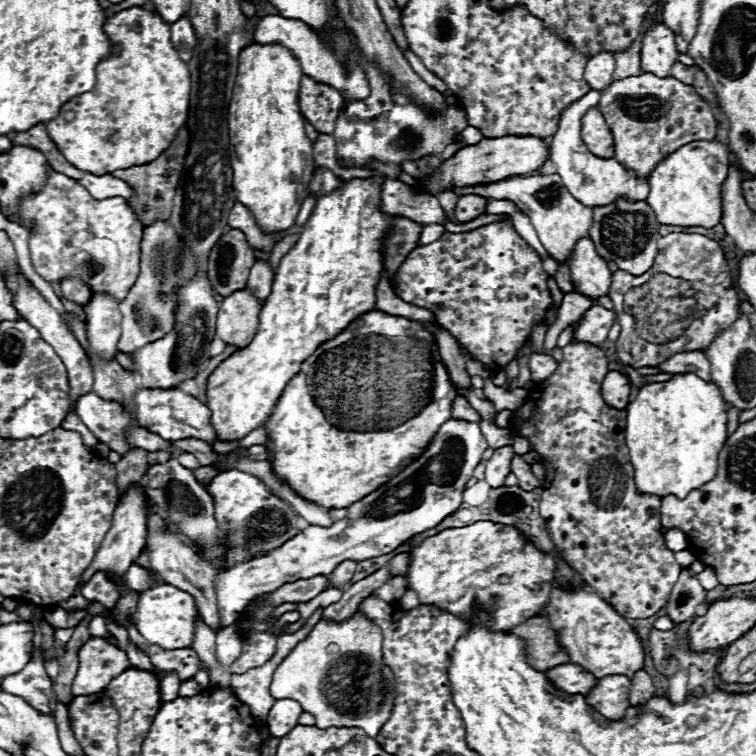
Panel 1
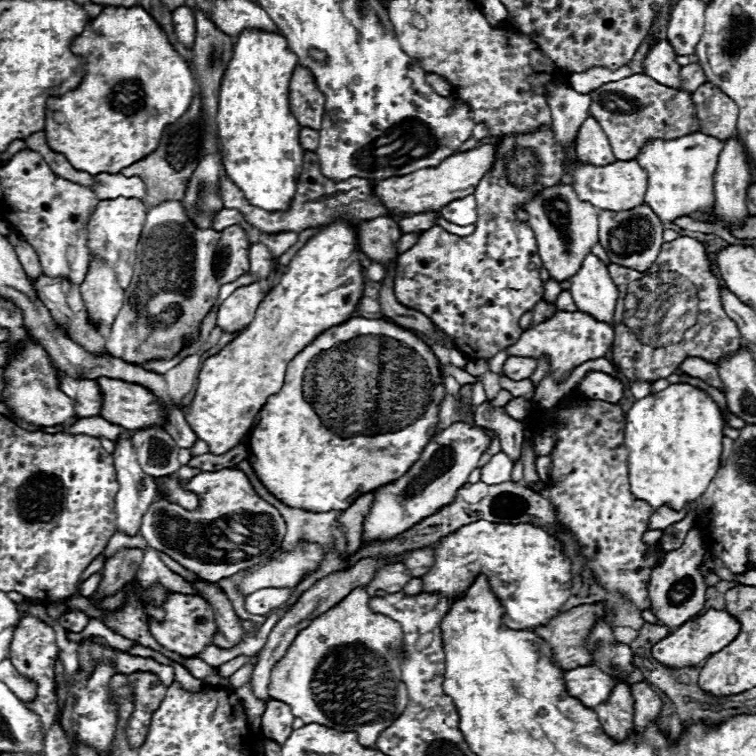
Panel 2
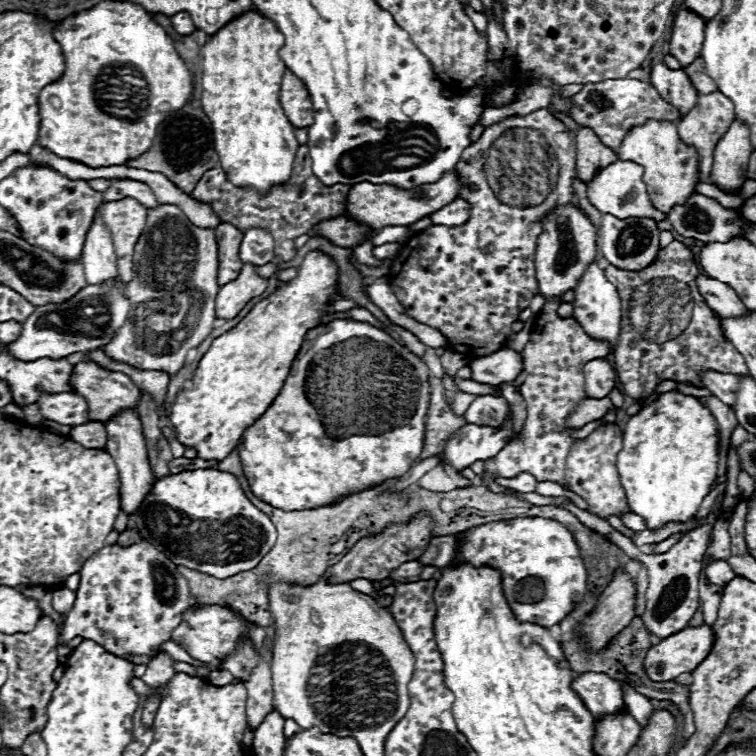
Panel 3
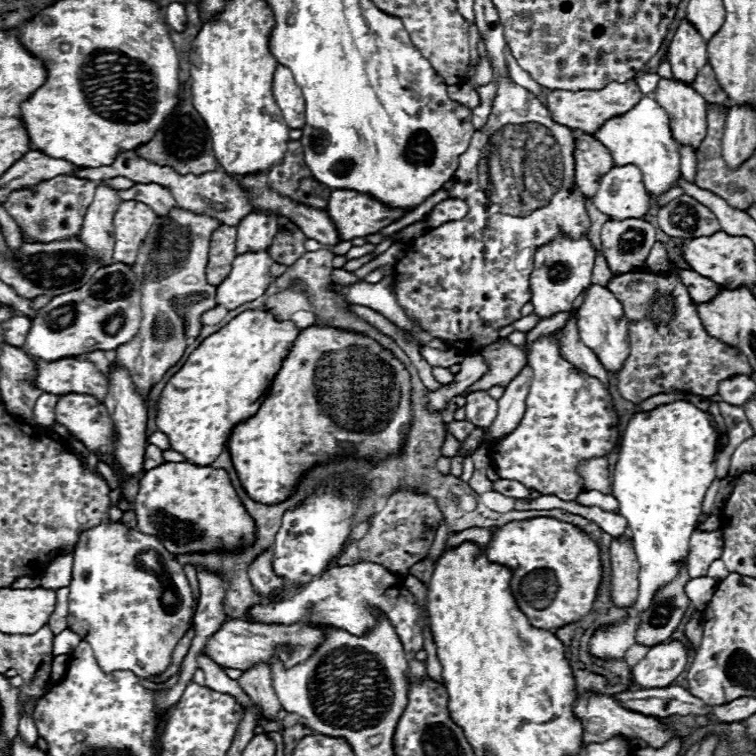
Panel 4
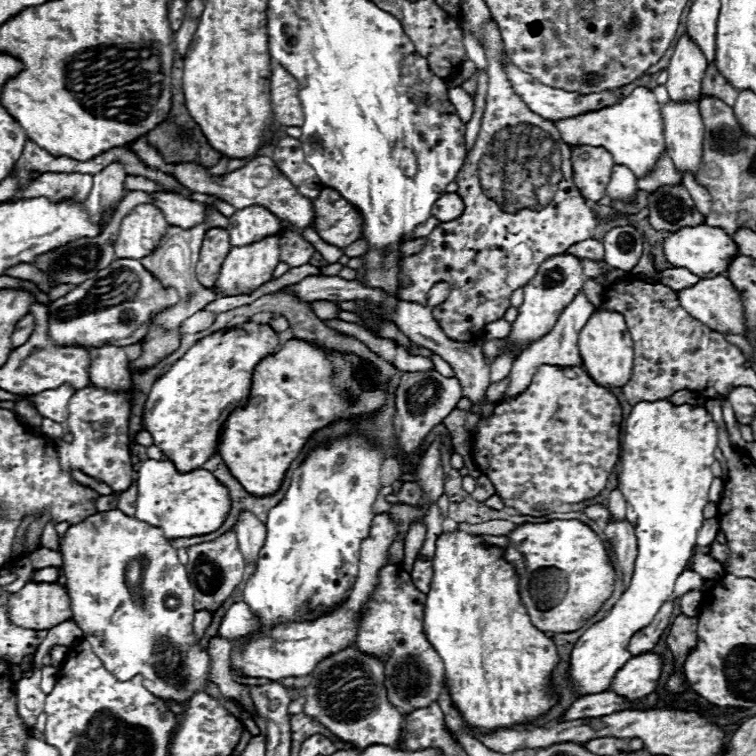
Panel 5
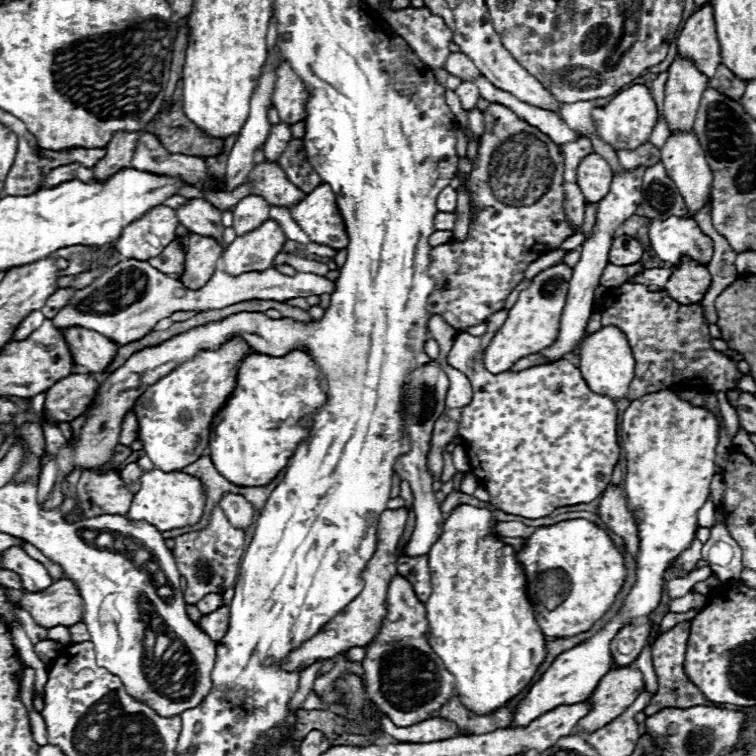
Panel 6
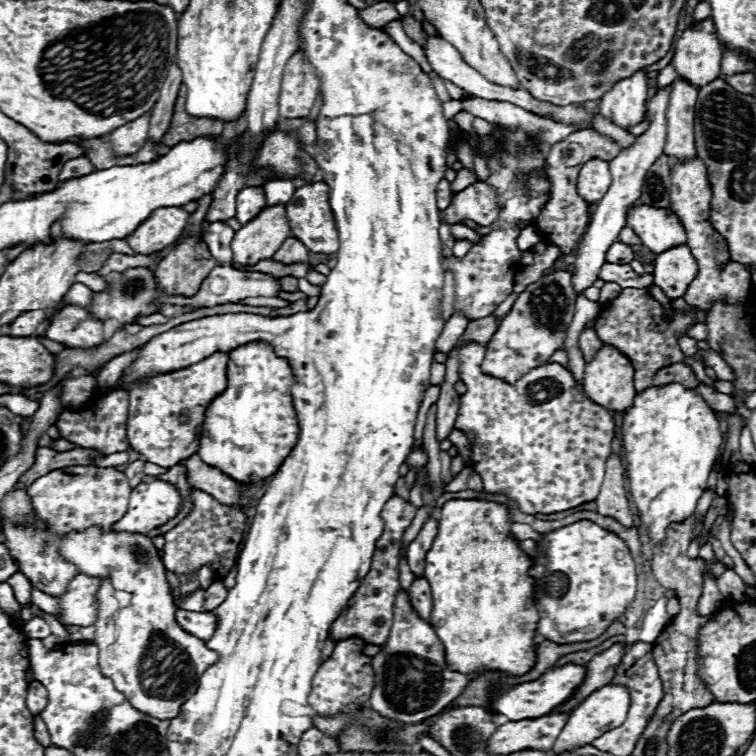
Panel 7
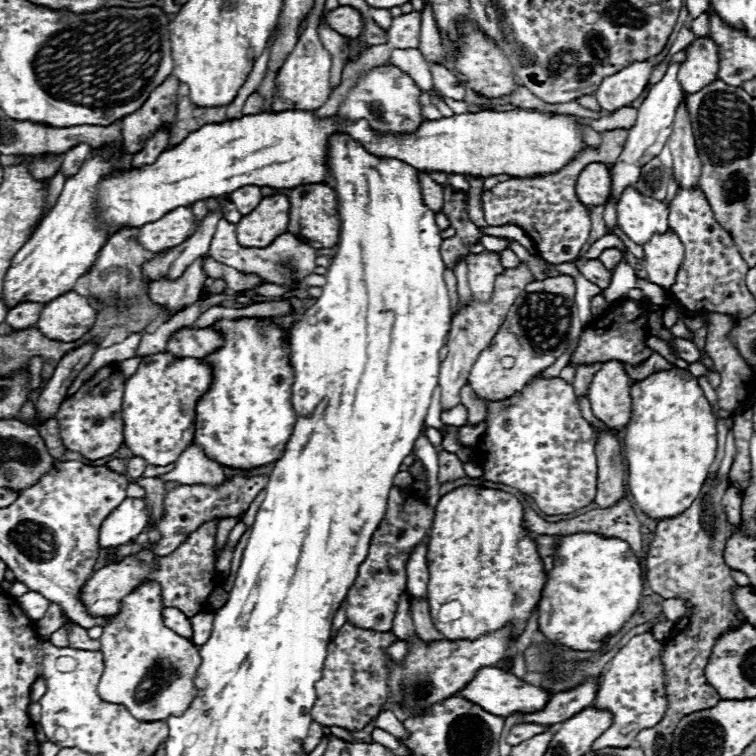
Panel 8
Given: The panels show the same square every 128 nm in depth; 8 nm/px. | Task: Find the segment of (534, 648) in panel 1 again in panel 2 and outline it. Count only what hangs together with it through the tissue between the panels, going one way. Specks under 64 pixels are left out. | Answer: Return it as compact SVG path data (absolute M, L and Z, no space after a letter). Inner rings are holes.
M584 604L568 612L560 612L548 624L530 630L534 630L550 644L554 654L552 660L562 670L572 670L590 664L590 654L584 648L584 638L588 636L598 616L604 618L604 608L600 604Z

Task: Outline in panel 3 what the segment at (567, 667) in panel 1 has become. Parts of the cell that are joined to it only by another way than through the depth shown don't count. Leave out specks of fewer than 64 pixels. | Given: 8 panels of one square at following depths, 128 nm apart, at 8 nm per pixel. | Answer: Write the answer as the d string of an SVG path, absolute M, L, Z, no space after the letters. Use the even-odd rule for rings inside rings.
M584 672L572 680L572 690L596 720L624 708L622 690L616 680L604 672Z

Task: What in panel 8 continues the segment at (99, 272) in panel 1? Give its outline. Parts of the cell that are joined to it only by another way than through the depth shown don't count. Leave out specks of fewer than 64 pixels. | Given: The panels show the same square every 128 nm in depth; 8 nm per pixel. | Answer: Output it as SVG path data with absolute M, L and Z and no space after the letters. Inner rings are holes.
M176 208L168 214L164 214L160 220L154 220L152 224L144 224L140 228L140 246L150 252L160 252L172 246L178 246L188 236L194 234L198 228L198 222L194 220L194 214L190 208Z

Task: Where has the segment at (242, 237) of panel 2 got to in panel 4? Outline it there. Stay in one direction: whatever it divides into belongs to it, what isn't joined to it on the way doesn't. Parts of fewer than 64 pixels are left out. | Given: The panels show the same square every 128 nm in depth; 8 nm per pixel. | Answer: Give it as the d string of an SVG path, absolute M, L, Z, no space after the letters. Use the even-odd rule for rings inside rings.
M220 226L216 232L212 232L210 240L210 264L208 272L216 272L220 276L208 276L208 284L216 286L224 280L224 276L230 272L232 260L236 258L236 228L234 226Z

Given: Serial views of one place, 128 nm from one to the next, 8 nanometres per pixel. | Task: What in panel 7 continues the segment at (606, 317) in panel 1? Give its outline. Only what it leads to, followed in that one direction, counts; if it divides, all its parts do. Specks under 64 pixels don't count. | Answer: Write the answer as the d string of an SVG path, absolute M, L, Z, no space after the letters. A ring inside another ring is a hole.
M462 342L456 346L460 364L458 372L468 388L460 398L456 428L472 434L470 464L474 472L480 474L484 490L488 494L508 496L520 512L530 516L564 512L596 500L606 474L606 460L612 454L612 438L616 428L612 414L604 406L590 400L582 384L578 384L572 372L562 364L542 364L540 368L528 370L520 380L516 380L516 384L508 384L480 370L484 352L486 344Z

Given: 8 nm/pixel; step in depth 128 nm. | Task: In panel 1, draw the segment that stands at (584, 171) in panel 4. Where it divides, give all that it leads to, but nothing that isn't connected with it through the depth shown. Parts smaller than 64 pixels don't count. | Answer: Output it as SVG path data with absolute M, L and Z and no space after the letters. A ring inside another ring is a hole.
M598 106L590 108L584 114L582 126L580 126L580 138L594 156L598 156L598 158L612 158L614 156L612 130L608 128Z

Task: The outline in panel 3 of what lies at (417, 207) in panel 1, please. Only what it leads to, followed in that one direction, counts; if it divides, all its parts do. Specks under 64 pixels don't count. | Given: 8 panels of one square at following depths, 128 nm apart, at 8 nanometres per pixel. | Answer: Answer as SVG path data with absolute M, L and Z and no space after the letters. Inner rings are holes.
M300 146L296 162L294 162L292 178L288 180L286 186L274 188L270 192L270 196L266 196L266 198L258 198L254 190L234 186L226 178L222 168L208 170L200 178L200 182L196 184L196 188L192 190L190 196L210 204L214 208L214 212L218 212L222 222L234 224L240 230L248 230L248 228L268 230L274 238L274 254L280 256L282 260L292 260L294 254L296 254L294 240L298 236L308 234L308 230L312 230L320 220L346 216L346 198L348 198L350 188L352 186L344 186L344 184L336 184L336 186L322 184L312 172L312 162L310 162L310 156L308 156L308 148Z

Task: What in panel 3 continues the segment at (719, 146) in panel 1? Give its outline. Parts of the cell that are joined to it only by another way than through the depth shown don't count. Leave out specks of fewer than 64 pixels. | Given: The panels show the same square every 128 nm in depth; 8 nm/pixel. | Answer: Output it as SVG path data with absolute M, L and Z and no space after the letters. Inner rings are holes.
M646 122L644 126L632 128L618 152L620 160L632 160L644 166L644 182L648 186L650 202L656 210L668 214L676 204L684 204L692 194L696 194L696 184L702 182L698 174L698 152L696 148L684 144L678 136L676 124L672 122Z

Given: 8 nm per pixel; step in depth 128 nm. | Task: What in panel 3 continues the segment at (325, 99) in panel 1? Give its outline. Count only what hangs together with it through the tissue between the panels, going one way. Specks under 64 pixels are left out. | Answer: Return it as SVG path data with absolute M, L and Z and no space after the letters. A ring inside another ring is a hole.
M288 68L282 76L282 88L280 88L280 104L296 128L306 128L314 122L314 108L310 92L306 90L304 82L296 78Z

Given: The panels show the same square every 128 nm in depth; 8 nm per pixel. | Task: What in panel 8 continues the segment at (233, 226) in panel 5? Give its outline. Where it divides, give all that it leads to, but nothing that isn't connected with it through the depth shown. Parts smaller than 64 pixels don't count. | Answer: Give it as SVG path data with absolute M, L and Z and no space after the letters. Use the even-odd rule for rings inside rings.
M244 186L244 188L238 188L236 192L230 194L230 200L236 204L238 212L242 216L250 214L262 200L262 194L260 194L260 186Z

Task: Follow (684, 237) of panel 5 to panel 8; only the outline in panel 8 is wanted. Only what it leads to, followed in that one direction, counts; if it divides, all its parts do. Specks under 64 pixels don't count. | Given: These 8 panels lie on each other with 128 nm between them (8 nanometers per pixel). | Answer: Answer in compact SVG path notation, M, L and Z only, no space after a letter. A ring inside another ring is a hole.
M626 188L616 204L620 230L636 244L646 244L654 234L666 234L668 206L664 202L642 196L634 188Z

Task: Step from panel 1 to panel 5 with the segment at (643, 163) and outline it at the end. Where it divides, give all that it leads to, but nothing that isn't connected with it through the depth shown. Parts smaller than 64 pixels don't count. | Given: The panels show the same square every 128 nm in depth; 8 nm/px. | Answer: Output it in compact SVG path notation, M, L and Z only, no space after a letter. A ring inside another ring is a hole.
M506 62L506 72L508 72L508 78L510 78L514 90L522 96L522 100L524 100L536 114L540 114L540 116L546 118L546 120L574 118L574 116L580 116L580 114L586 114L586 112L602 110L602 108L606 108L606 106L614 106L614 104L620 100L614 90L602 90L602 92L580 94L580 92L566 92L566 90L560 90L560 88L544 86L542 82L534 80L532 76L528 76L528 74L522 72L520 68L516 68L512 62Z

